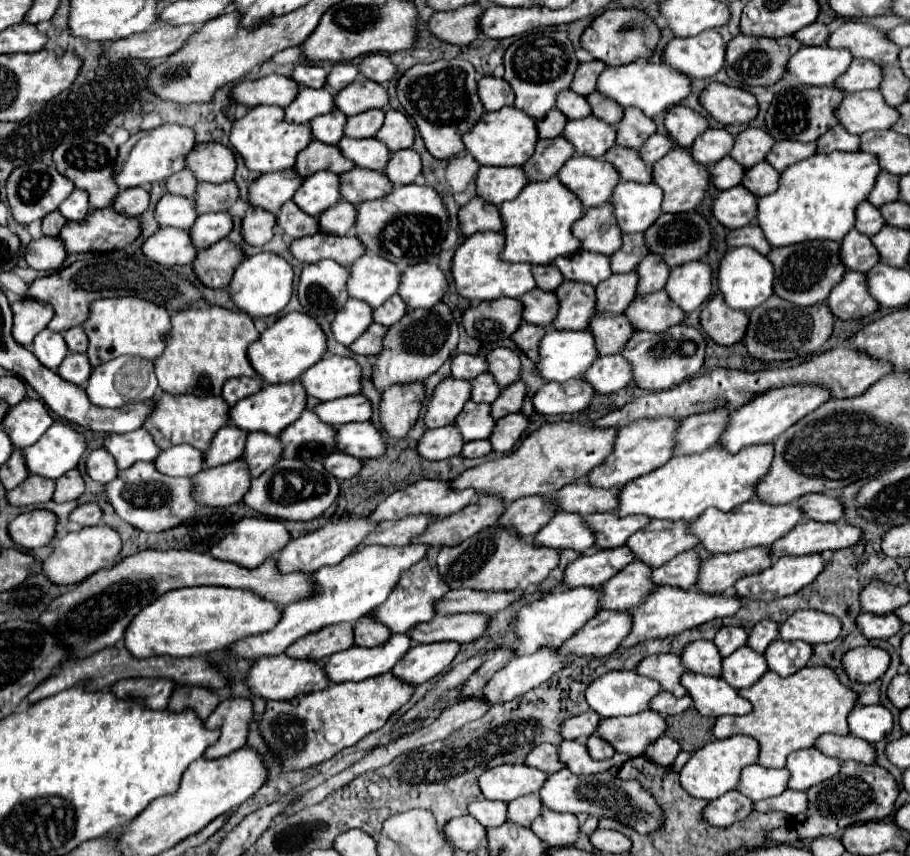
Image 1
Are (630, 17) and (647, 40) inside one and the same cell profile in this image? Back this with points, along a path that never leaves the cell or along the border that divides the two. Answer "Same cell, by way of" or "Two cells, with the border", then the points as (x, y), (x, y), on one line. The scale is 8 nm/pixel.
Same cell, by way of (644, 26)

